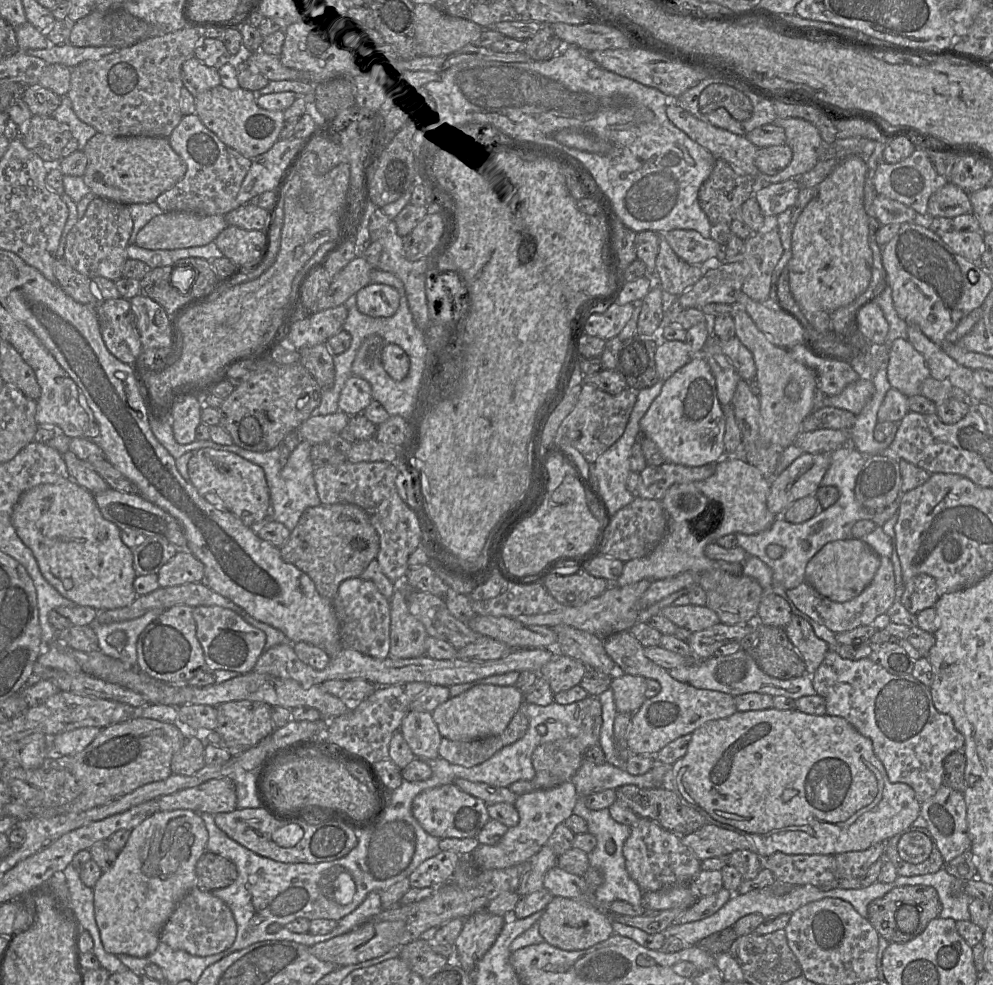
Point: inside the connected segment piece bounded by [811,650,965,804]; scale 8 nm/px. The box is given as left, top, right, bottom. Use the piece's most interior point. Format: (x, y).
(910, 737)

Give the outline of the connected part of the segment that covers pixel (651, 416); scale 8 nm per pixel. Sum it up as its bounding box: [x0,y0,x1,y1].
[640,354,727,466]

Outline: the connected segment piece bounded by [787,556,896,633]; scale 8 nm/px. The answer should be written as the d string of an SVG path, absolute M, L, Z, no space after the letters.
M880 556L879 559L879 568L870 584L857 597L849 601L835 602L830 600L818 593L806 581L788 590L788 596L801 612L834 633L849 631L859 626L871 625L877 616L886 614L896 600L892 561L886 556Z

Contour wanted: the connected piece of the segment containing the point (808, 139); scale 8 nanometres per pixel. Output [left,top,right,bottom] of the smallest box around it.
[762,117,826,187]

